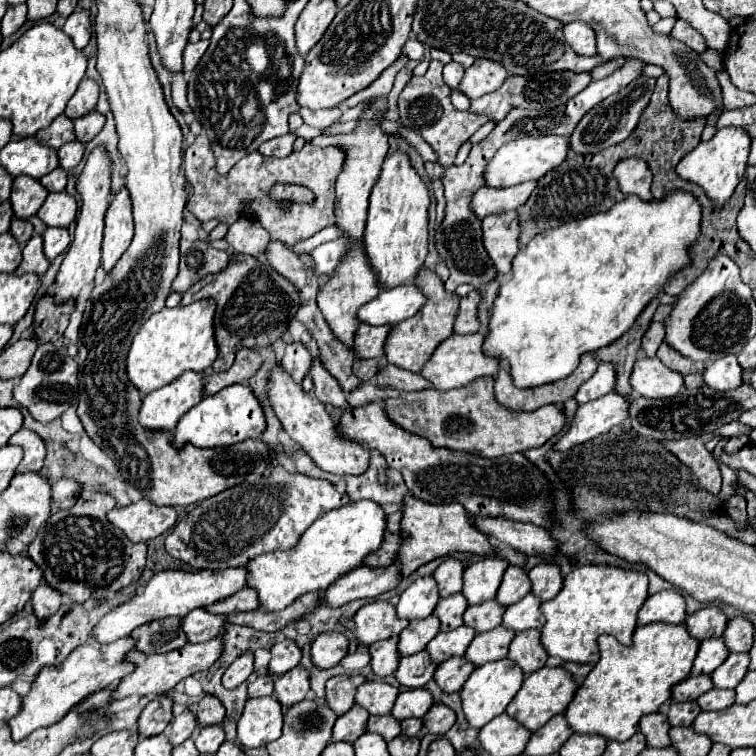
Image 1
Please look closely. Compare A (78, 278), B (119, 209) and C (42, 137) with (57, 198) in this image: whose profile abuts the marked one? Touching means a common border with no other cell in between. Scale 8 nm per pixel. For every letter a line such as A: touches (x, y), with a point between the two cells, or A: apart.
A: touches (77, 213)
B: apart
C: apart

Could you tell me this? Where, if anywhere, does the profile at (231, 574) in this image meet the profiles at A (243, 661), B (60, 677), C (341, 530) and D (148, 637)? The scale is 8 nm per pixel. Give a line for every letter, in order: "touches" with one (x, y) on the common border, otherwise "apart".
A: apart
B: touches (111, 641)
C: touches (246, 576)
D: touches (155, 619)

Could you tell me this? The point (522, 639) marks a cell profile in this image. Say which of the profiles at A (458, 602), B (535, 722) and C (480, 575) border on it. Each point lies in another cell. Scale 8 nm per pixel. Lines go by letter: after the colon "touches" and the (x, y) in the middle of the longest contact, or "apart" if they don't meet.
A: apart
B: touches (536, 670)
C: apart

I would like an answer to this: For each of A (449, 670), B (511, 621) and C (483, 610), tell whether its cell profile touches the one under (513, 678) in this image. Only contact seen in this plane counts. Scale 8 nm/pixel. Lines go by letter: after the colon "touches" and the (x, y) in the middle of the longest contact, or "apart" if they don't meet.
A: touches (466, 678)
B: apart
C: apart

